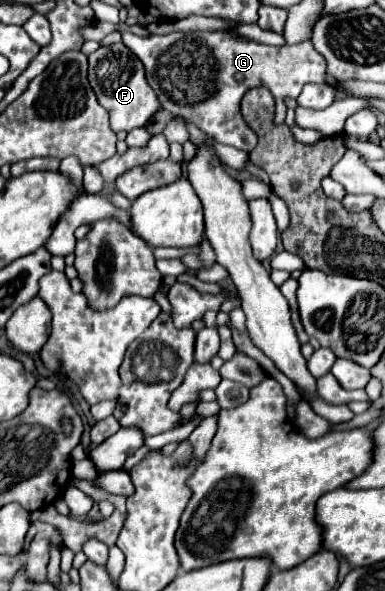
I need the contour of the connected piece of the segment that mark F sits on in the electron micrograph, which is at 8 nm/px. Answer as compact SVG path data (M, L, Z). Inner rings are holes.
M123 43L99 47L95 53L89 55L89 83L97 95L97 101L109 111L111 129L115 133L145 127L151 117L161 111L161 103L155 91L145 81L143 63Z

